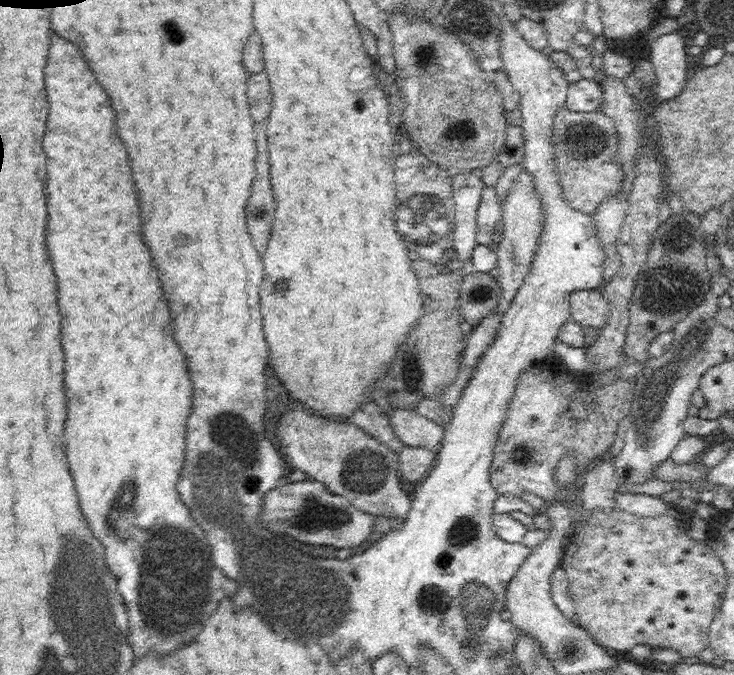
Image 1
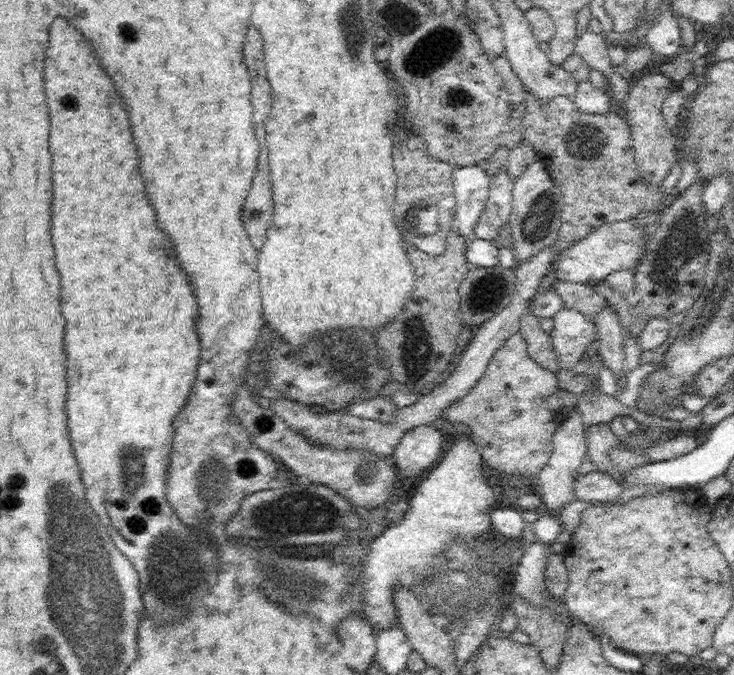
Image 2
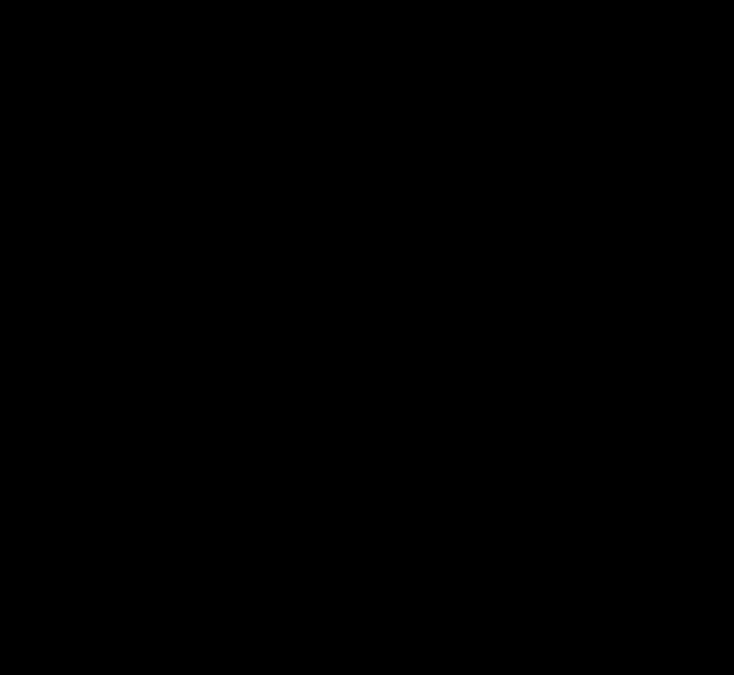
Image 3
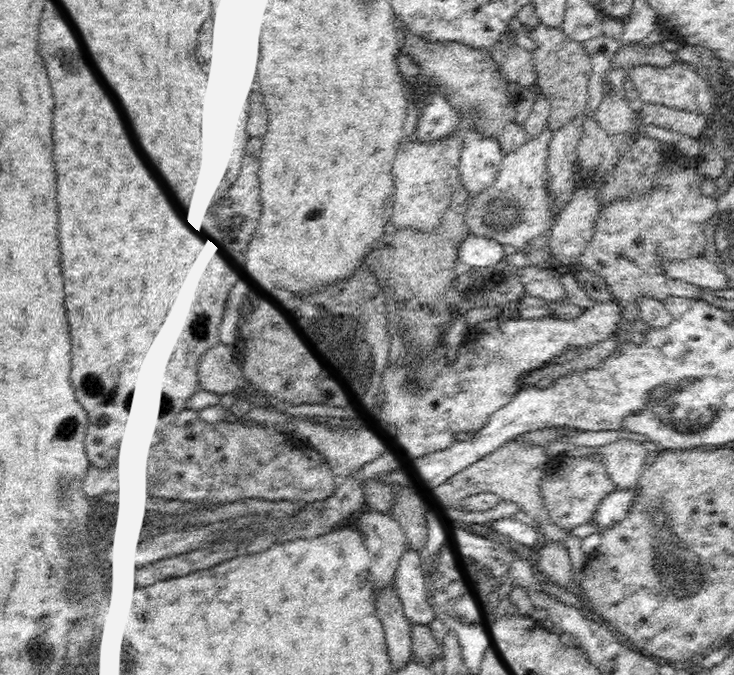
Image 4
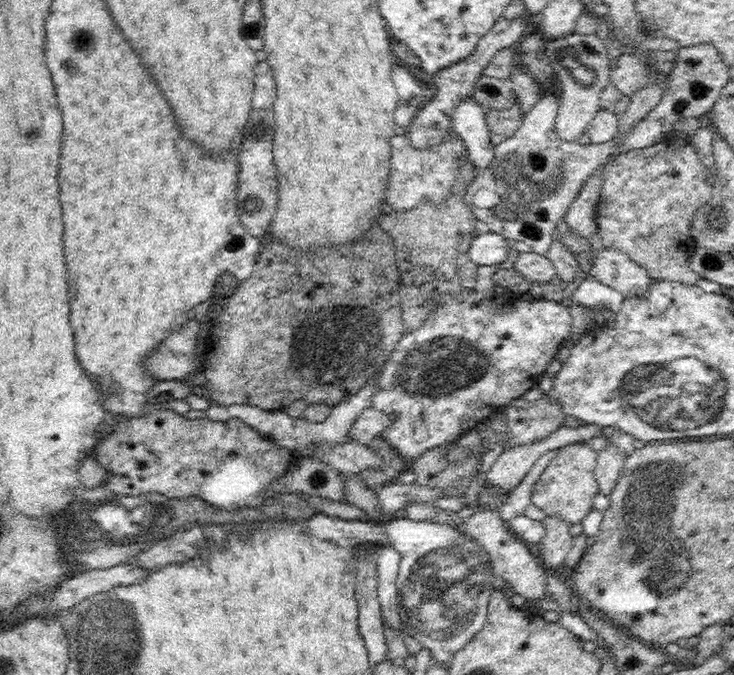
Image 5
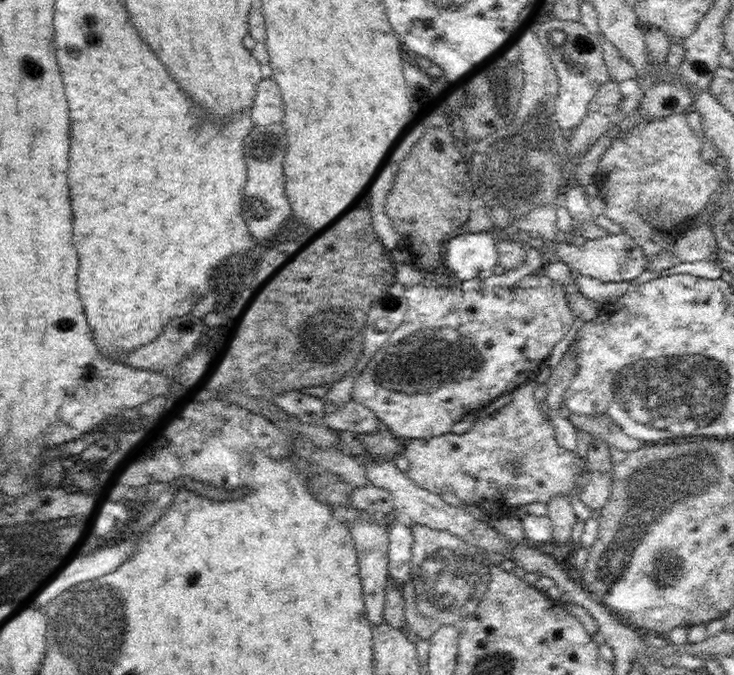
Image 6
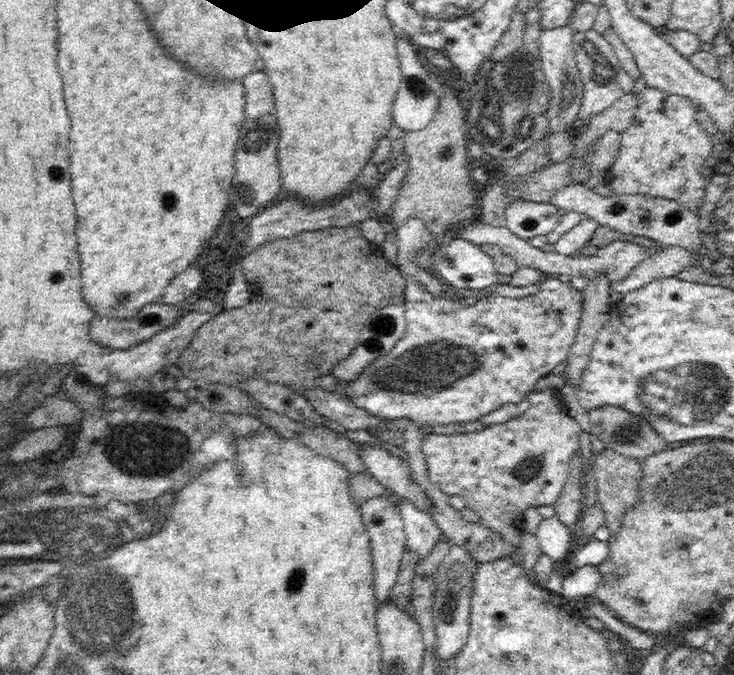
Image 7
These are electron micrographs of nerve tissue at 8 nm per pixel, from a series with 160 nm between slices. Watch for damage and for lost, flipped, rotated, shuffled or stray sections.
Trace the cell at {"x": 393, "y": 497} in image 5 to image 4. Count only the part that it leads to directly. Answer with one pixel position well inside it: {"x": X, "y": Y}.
{"x": 512, "y": 472}

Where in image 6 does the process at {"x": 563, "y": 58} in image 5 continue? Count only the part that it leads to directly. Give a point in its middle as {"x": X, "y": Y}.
{"x": 576, "y": 54}

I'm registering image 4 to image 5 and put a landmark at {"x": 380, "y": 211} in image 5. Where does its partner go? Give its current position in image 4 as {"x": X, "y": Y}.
{"x": 370, "y": 220}

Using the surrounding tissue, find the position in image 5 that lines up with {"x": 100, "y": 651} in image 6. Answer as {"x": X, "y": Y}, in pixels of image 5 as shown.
{"x": 117, "y": 649}

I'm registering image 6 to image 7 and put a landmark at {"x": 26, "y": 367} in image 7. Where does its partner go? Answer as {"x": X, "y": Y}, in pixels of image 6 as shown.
{"x": 34, "y": 376}

